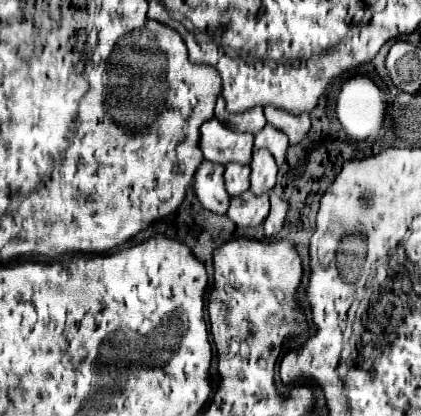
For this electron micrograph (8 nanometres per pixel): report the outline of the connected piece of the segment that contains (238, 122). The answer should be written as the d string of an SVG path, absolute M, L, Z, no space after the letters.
M217 97L215 117L219 121L223 121L223 125L227 125L229 129L247 131L247 133L253 133L253 135L259 133L259 129L263 129L263 125L267 123L265 117L263 117L263 107L249 109L247 113L227 113L225 111L225 101L221 97Z

